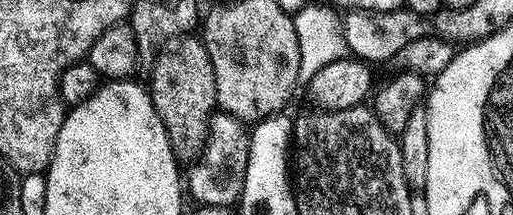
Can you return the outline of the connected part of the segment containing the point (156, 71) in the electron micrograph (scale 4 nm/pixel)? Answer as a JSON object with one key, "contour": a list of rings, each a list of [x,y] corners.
{"contour":[[[194,35],[183,36],[177,43],[161,51],[163,53],[157,54],[150,81],[148,80],[150,98],[168,131],[168,139],[175,157],[182,163],[194,163],[203,156],[208,144],[210,120],[218,103],[212,59],[205,45]]]}

